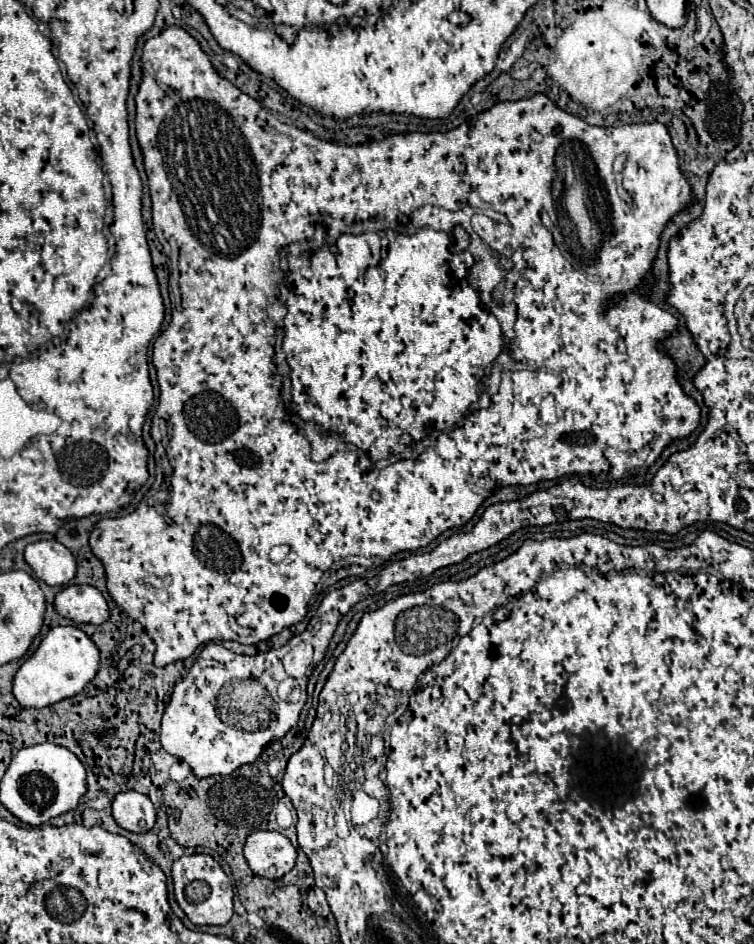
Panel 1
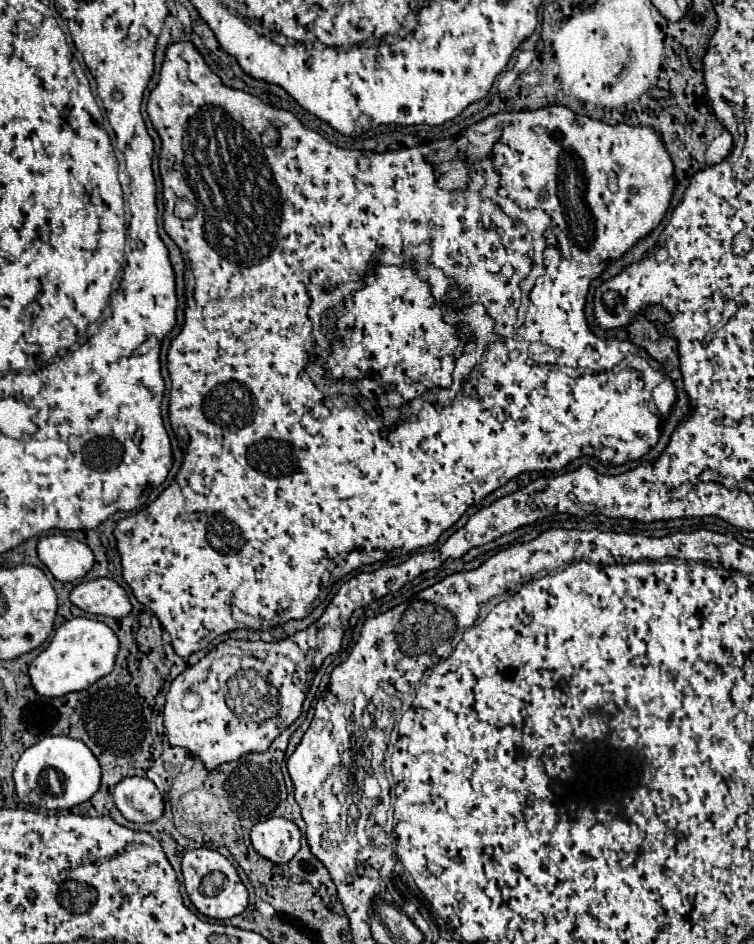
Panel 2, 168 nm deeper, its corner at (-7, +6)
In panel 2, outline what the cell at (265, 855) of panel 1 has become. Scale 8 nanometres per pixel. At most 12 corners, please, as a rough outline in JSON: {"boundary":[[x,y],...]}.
{"boundary":[[287,818],[251,828],[253,848],[275,864],[299,852],[301,832]]}

